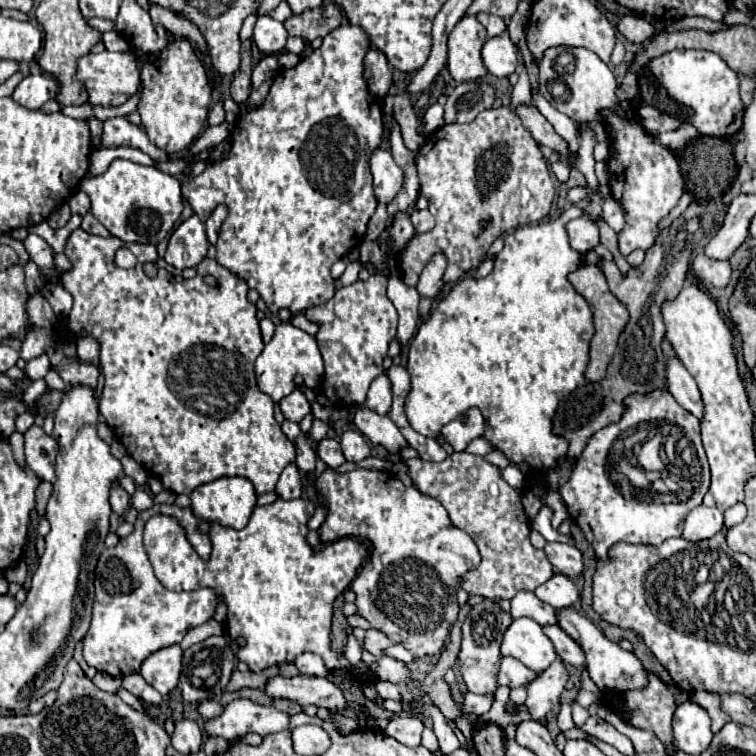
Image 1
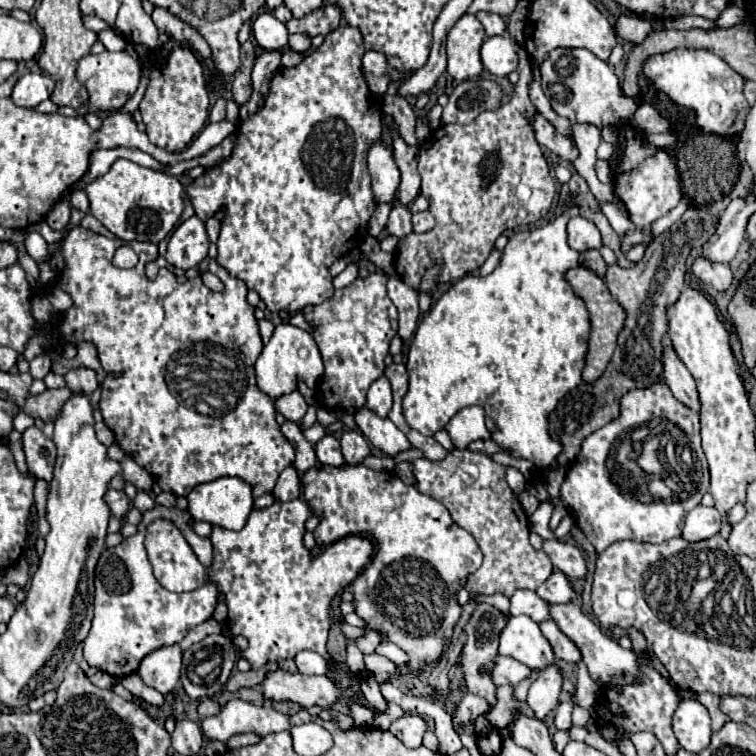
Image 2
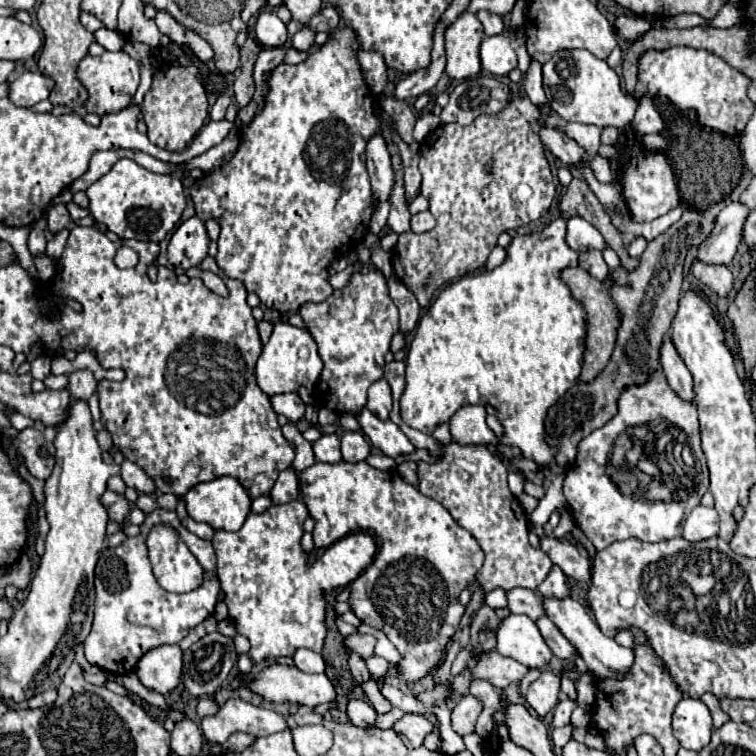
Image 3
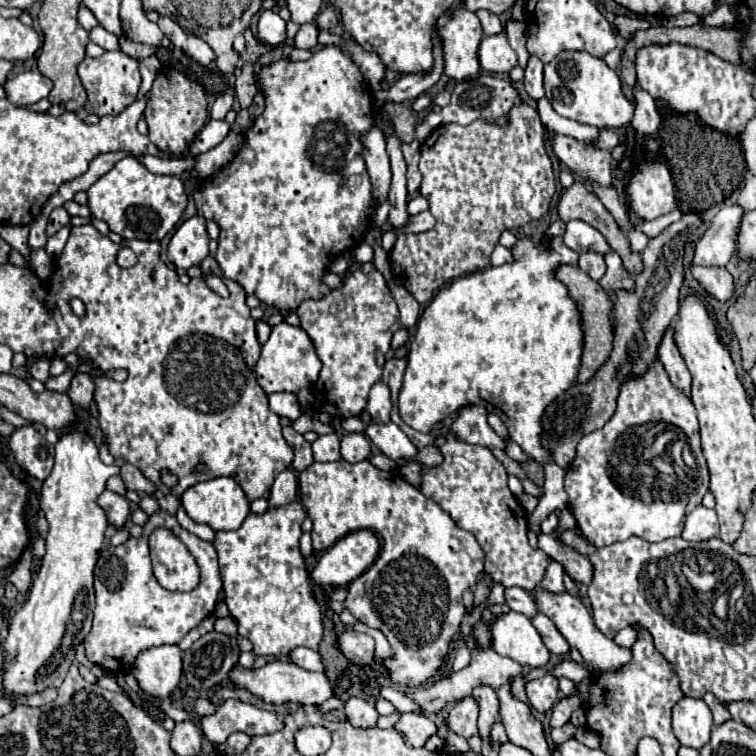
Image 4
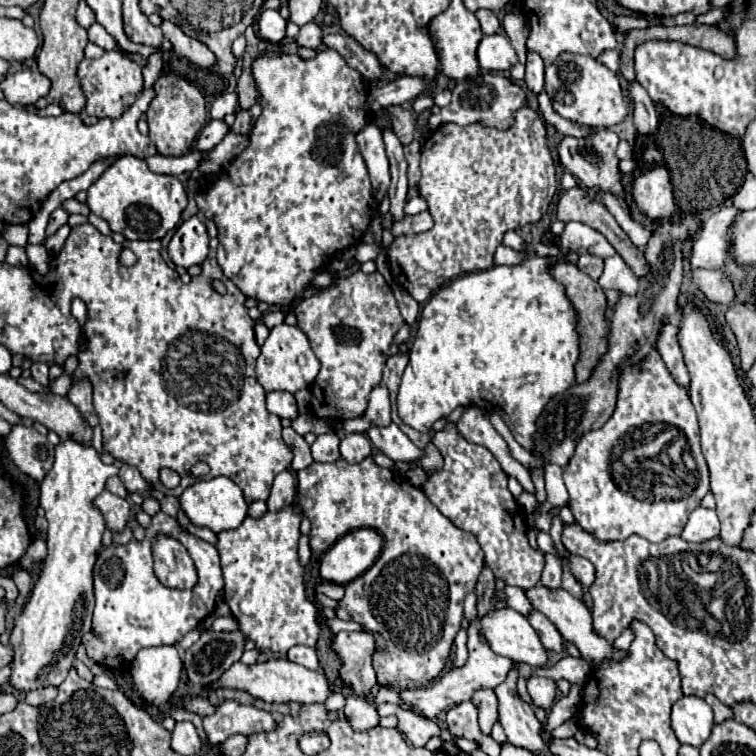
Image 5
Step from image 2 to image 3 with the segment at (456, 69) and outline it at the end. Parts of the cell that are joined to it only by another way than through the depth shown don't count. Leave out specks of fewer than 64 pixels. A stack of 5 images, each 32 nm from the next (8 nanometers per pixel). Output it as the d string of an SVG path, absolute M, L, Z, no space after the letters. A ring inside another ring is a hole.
M462 12L444 32L446 40L446 74L454 80L466 80L480 74L480 42L484 30L472 12Z

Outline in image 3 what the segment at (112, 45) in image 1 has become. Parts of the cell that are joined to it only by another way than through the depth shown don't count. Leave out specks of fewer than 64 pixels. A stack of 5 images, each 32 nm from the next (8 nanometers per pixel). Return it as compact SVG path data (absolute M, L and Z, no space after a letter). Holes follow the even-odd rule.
M106 28L96 30L96 32L94 32L94 40L96 40L102 48L106 48L106 50L120 50L122 44L124 44L124 40L122 40L122 36L120 36L118 32L112 32L112 30L106 30Z

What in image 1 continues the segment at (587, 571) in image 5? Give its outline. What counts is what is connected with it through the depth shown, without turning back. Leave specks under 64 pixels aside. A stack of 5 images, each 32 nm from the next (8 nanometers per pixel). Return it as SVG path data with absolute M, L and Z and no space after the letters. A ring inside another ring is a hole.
M546 542L544 552L554 568L558 572L566 574L568 578L578 578L584 572L582 564L582 552L574 544L562 544L562 542Z

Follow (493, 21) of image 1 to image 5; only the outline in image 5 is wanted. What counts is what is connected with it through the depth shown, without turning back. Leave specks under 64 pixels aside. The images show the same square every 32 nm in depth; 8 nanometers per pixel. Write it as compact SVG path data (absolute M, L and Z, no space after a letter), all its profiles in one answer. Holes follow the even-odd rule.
M478 10L476 18L480 20L480 26L482 26L484 34L496 34L500 30L500 22L498 22L498 18L492 10Z

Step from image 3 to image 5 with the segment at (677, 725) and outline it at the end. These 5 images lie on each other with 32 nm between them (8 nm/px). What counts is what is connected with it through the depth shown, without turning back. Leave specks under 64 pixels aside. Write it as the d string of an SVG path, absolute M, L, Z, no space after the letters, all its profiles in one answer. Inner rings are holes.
M682 696L672 706L672 730L682 744L702 746L708 740L712 726L714 714L704 698Z

